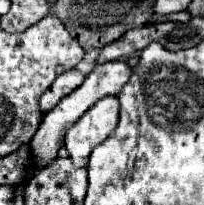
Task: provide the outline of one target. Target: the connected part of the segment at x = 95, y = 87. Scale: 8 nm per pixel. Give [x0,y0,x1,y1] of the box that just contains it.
[30,60,132,170]

